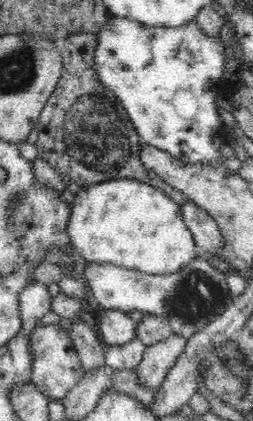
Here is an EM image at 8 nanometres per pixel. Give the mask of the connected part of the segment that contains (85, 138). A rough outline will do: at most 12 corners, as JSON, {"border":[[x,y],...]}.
{"border":[[71,34],[35,126],[39,159],[75,189],[147,177],[143,142],[92,62]]}

